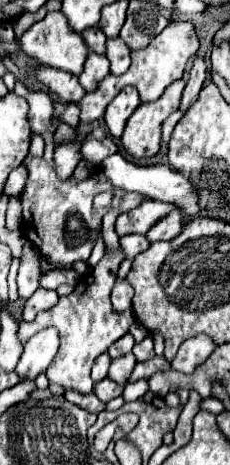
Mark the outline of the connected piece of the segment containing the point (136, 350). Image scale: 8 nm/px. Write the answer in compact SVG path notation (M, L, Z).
M147 337L143 343L135 345L135 347L133 347L133 355L137 357L137 361L147 361L147 359L155 357L155 351L153 351L153 341L151 341L151 337Z

